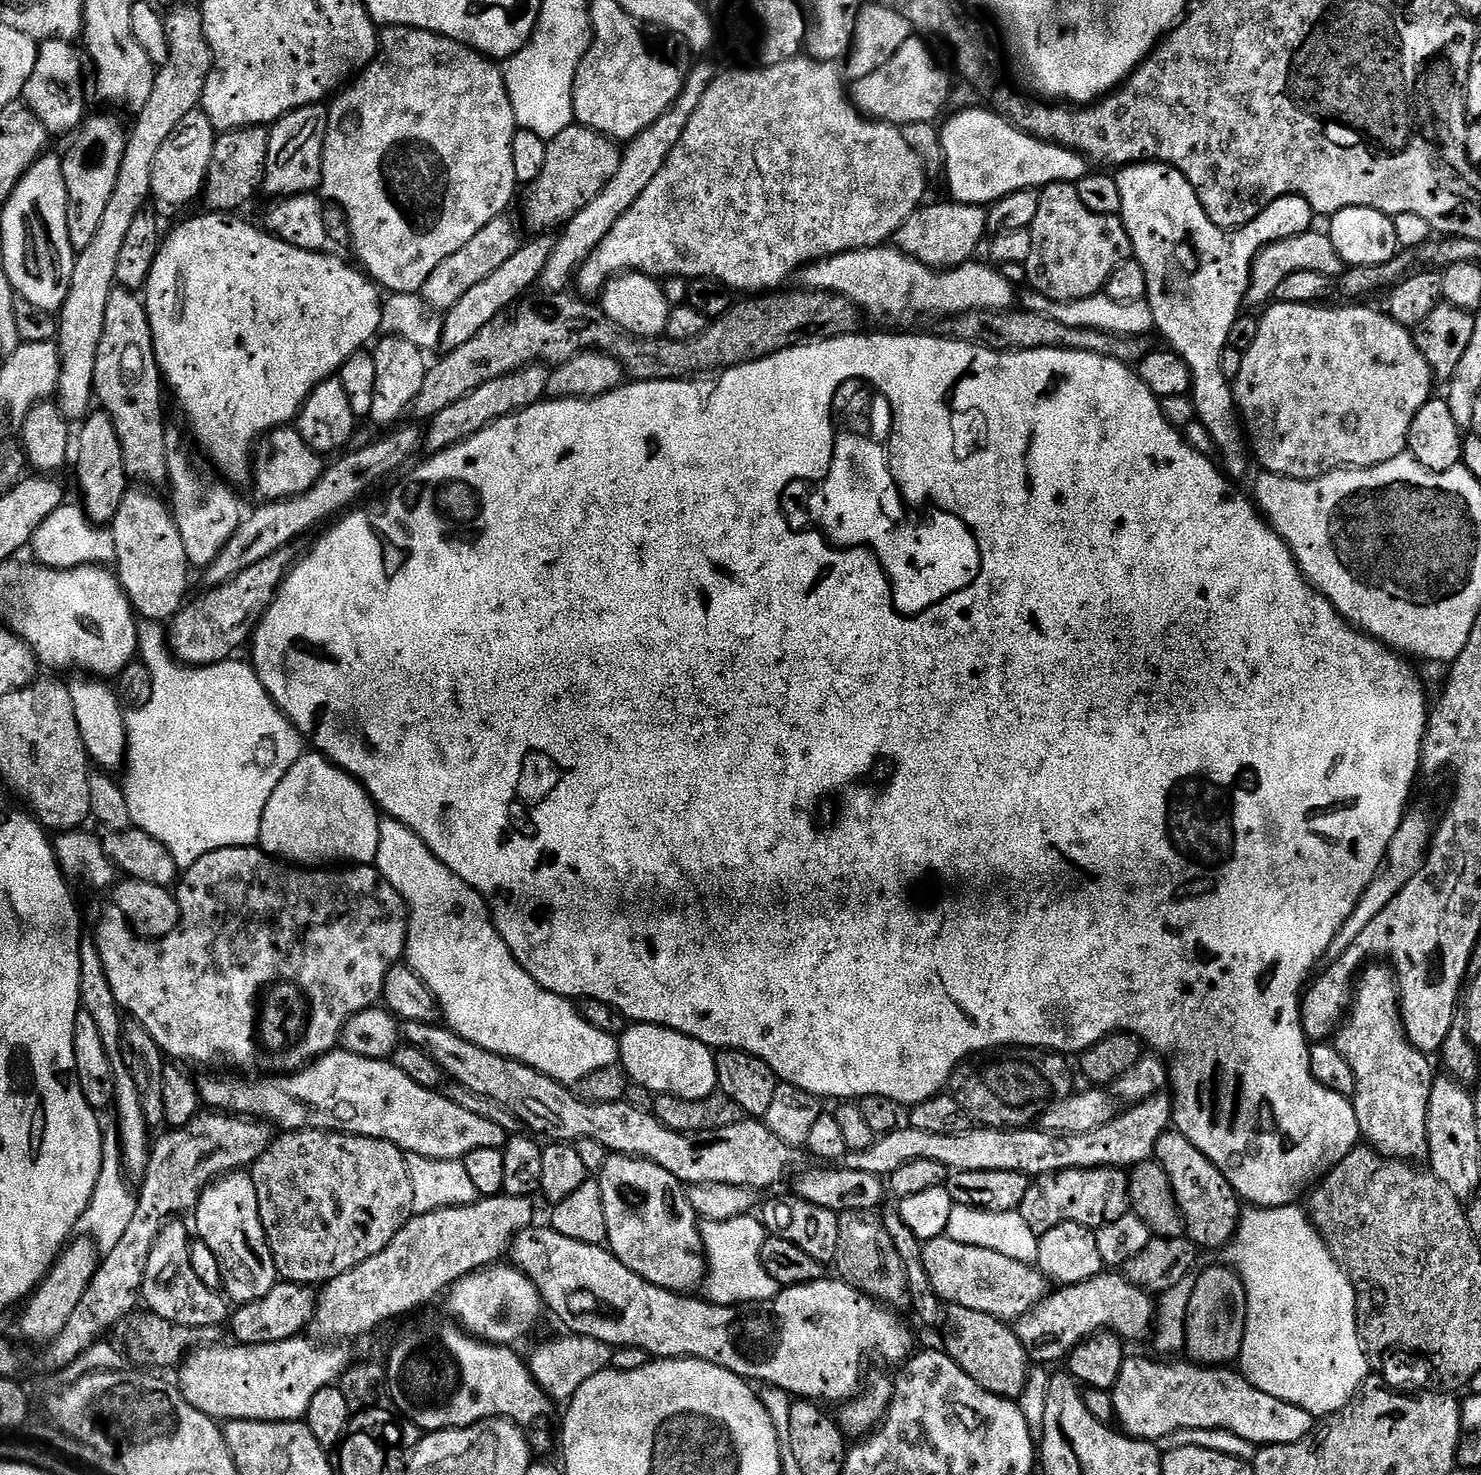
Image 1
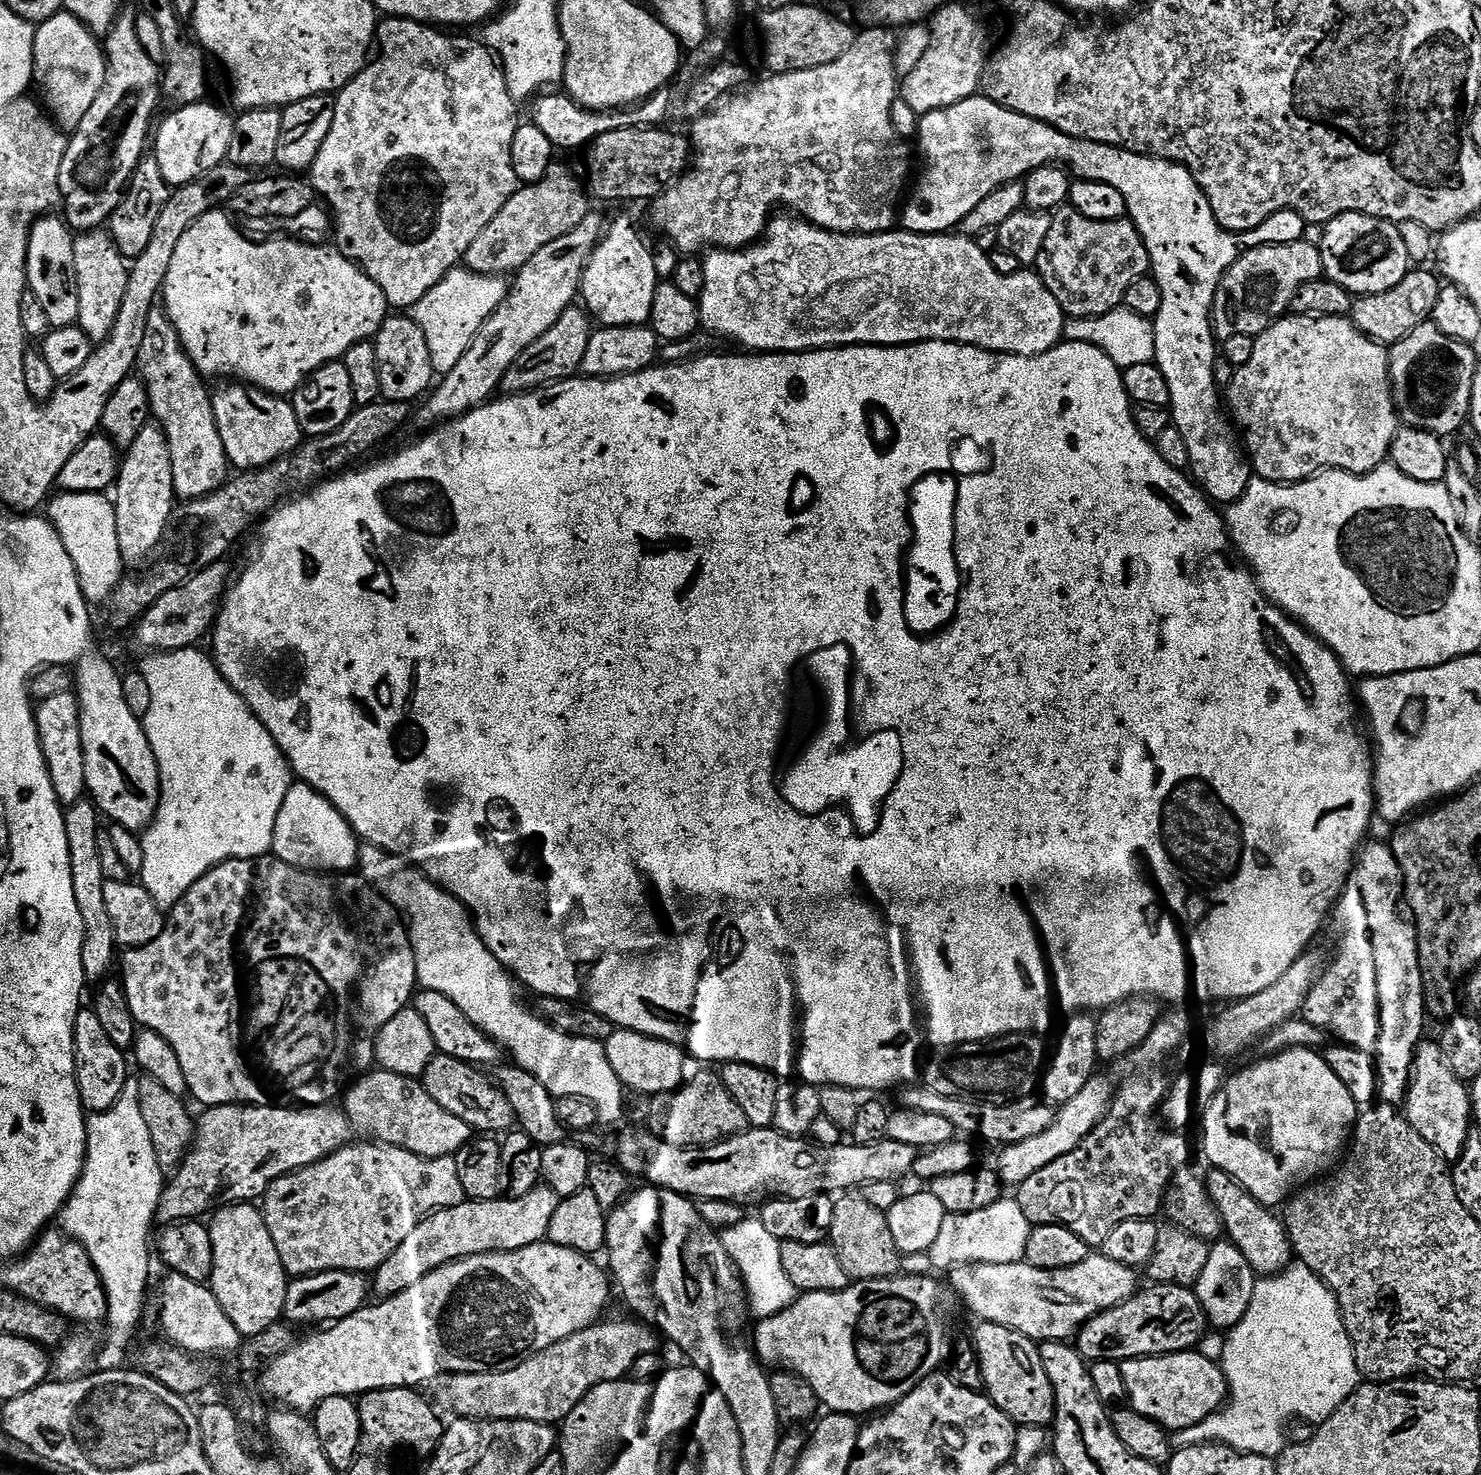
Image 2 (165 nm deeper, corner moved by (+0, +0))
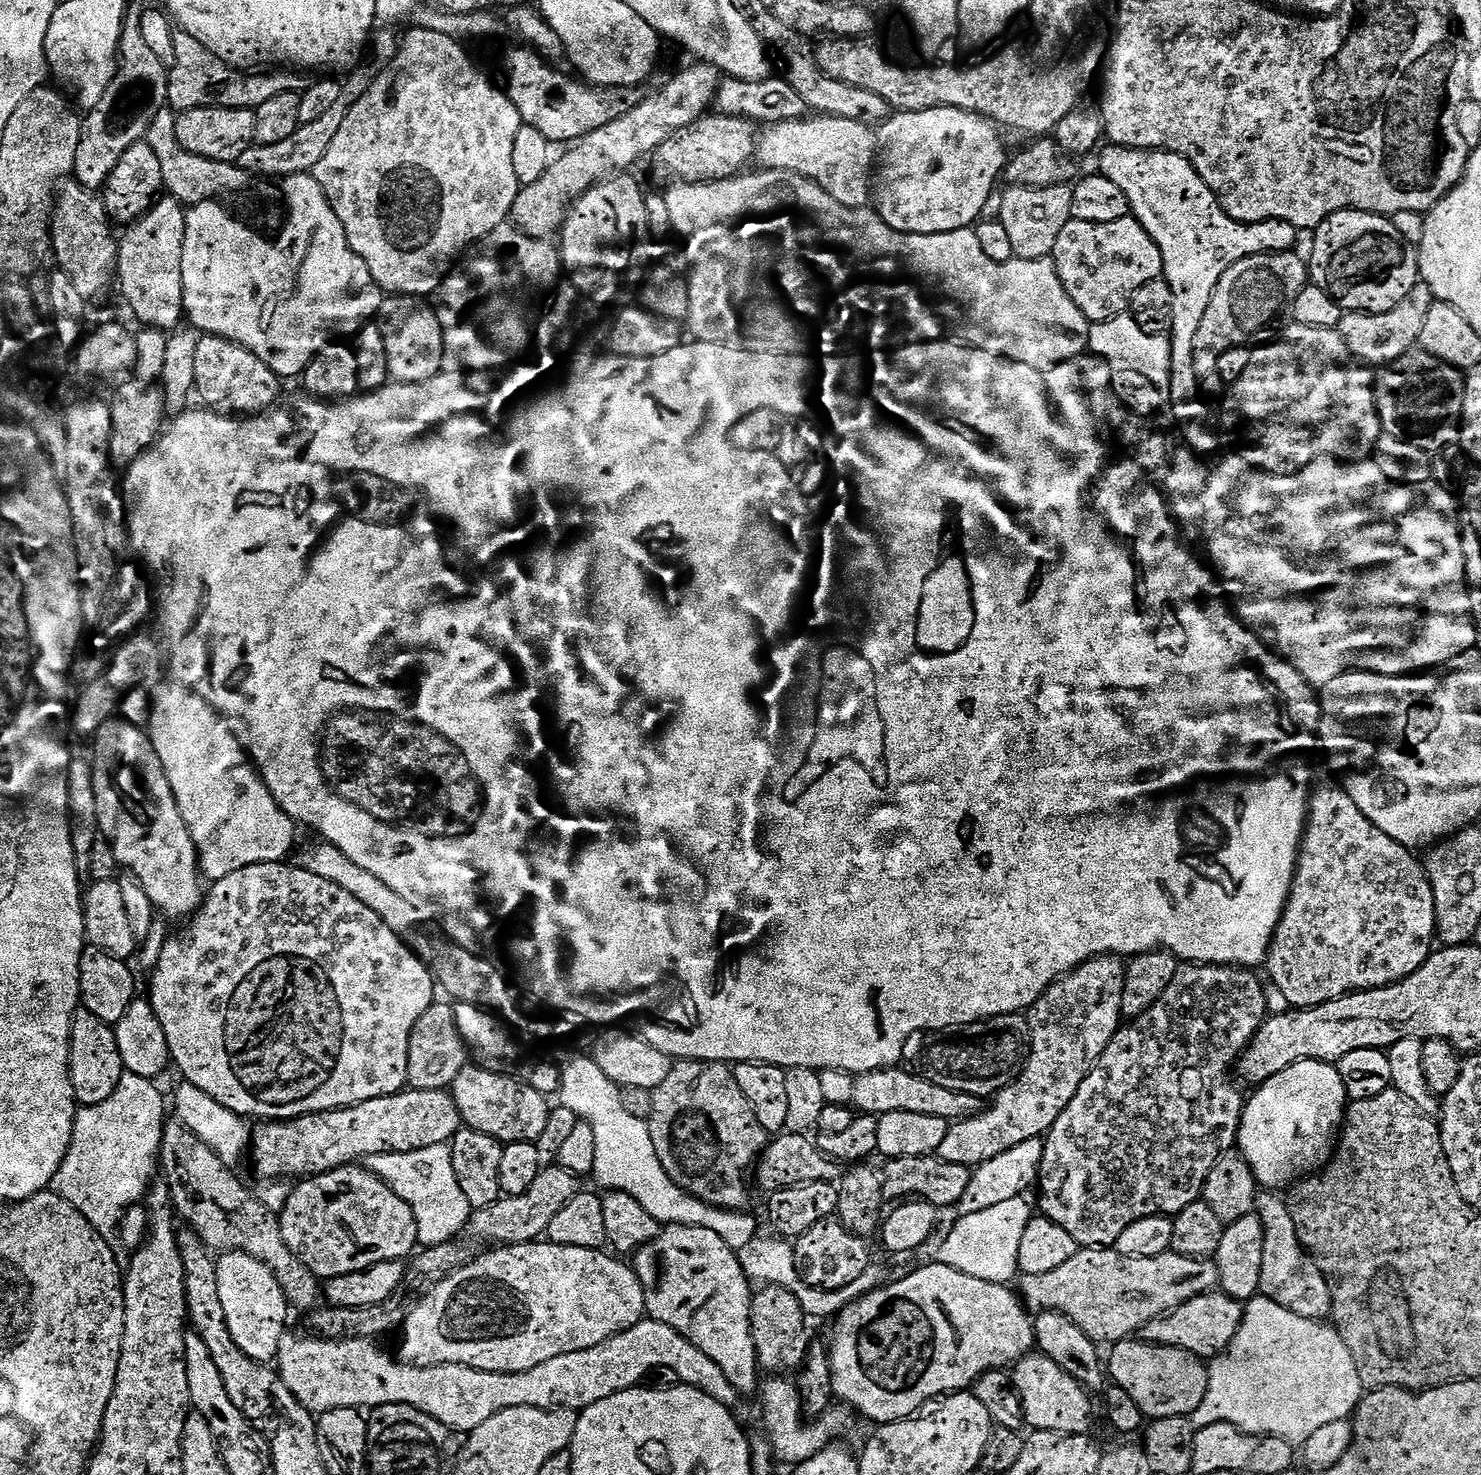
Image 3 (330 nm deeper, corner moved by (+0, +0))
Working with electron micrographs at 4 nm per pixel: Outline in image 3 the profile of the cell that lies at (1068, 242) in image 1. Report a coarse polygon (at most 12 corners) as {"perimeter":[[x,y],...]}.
{"perimeter":[[1131,214],[1068,220],[1050,258],[1092,324],[1164,275]]}

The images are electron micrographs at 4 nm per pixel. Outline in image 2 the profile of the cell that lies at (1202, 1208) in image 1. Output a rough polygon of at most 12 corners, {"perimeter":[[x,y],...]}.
{"perimeter":[[1230,1174],[1206,1176],[1227,1239],[1257,1277],[1293,1263],[1283,1219]]}

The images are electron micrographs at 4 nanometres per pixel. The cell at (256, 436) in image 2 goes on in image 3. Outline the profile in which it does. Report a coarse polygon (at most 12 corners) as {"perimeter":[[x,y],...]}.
{"perimeter":[[201,335],[195,395],[221,416],[275,407],[281,377],[242,345]]}

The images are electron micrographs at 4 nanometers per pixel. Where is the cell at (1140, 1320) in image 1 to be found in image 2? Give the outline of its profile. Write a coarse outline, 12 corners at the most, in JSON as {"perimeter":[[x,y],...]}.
{"perimeter":[[1152,1284],[1087,1320],[1089,1362],[1195,1349],[1209,1328],[1193,1289]]}

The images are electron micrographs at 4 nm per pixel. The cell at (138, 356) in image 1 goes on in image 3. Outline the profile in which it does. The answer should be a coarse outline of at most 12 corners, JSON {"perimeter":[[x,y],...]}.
{"perimeter":[[75,178],[54,197],[52,256],[92,302],[117,279],[103,199]]}

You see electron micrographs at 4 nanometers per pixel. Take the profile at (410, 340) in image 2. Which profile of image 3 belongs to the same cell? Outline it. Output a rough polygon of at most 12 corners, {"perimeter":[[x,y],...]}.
{"perimeter":[[389,295],[378,323],[390,377],[426,382],[444,366],[435,307]]}

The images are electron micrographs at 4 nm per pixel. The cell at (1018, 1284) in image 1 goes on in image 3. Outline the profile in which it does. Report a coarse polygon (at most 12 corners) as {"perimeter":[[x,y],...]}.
{"perimeter":[[1081,1247],[1021,1275],[1029,1313],[1066,1314],[1098,1346],[1213,1291],[1212,1258]]}

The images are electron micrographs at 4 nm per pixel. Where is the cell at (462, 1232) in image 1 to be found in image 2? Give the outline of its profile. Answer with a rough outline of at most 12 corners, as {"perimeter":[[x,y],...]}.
{"perimeter":[[546,1186],[425,1215],[374,1272],[402,1294],[468,1256],[541,1243],[561,1197]]}

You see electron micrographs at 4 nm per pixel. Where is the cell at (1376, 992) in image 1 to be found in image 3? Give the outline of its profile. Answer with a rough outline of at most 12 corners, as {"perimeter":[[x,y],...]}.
{"perimeter":[[1317,783],[1266,969],[1385,988],[1438,936],[1423,863]]}

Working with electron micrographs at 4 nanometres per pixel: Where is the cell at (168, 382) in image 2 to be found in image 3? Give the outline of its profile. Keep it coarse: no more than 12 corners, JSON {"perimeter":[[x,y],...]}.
{"perimeter":[[161,198],[118,240],[118,288],[145,328],[184,315],[186,208]]}

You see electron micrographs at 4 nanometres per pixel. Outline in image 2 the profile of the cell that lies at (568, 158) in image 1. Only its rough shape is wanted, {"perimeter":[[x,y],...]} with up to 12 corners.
{"perimeter":[[610,130],[588,145],[600,200],[651,202],[689,167],[687,135]]}

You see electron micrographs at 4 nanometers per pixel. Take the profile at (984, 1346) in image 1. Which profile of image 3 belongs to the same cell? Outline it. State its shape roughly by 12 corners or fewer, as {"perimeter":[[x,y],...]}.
{"perimeter":[[1038,1350],[1011,1386],[1038,1432],[1091,1433],[1092,1400]]}

